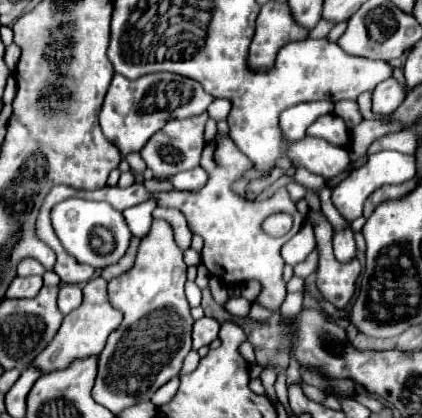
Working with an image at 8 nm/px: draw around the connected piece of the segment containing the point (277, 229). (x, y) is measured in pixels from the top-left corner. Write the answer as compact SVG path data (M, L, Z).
M286 212L270 214L262 223L262 229L270 236L284 236L292 228L292 216Z

